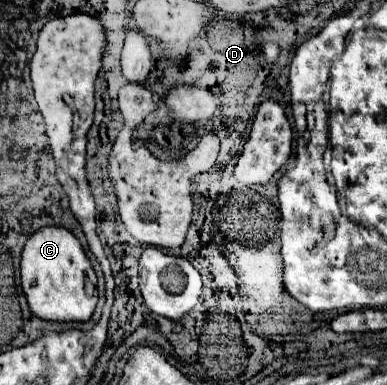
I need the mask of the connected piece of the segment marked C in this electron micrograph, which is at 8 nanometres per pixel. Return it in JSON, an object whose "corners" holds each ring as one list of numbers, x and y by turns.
{"corners":[[44,225,34,235,30,235,22,249,20,273,22,289,32,313,48,321,88,321,98,303,98,297,90,297,86,291,88,267,90,259,86,257,78,237,70,233,68,227]]}

